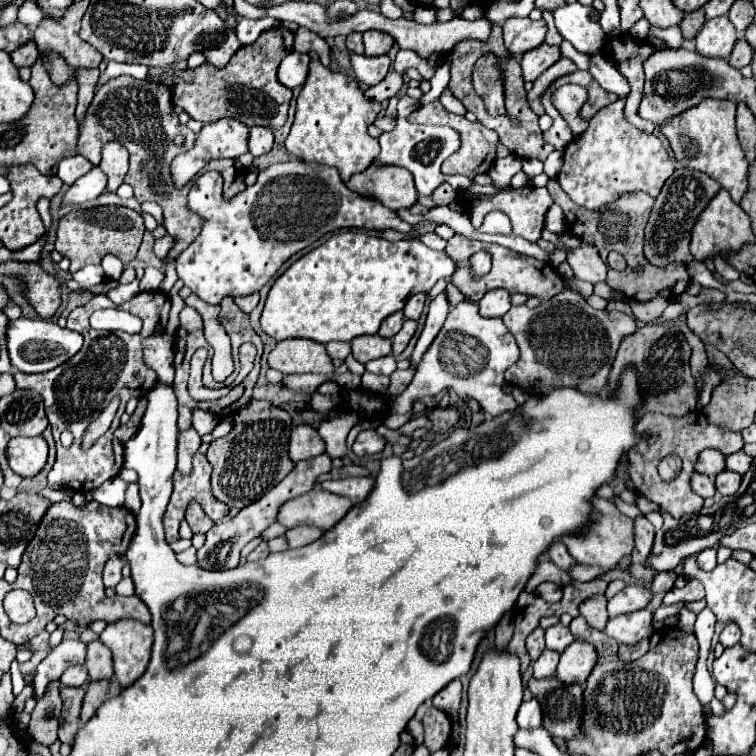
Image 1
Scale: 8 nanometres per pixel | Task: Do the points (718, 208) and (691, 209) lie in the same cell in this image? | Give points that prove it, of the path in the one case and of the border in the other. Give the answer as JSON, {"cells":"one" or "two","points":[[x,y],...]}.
{"cells":"two","points":[[694,260],[689,250],[693,227],[701,213],[721,189]]}

